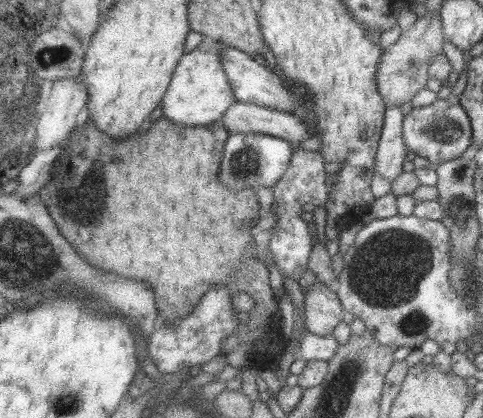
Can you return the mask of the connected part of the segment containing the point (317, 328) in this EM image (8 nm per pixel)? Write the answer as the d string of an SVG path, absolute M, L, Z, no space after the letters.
M324 282L314 283L303 292L303 324L314 335L332 335L332 329L342 321L340 305L335 288Z

